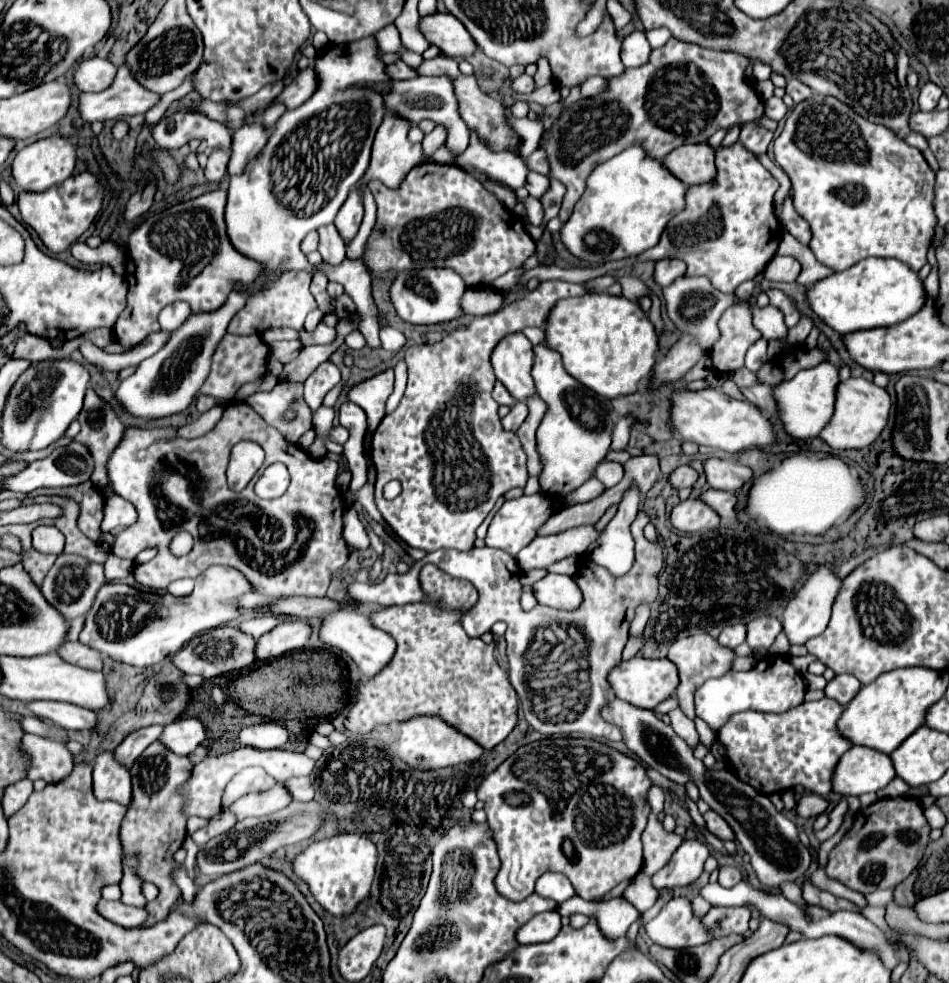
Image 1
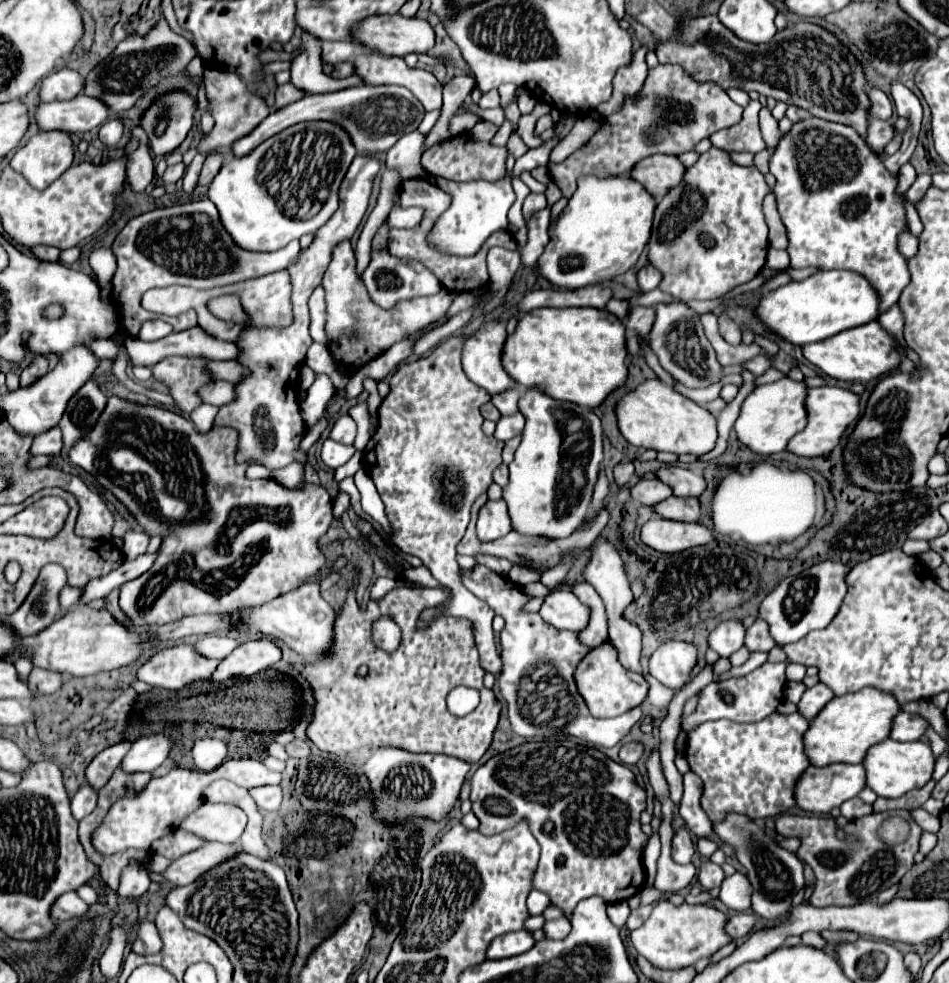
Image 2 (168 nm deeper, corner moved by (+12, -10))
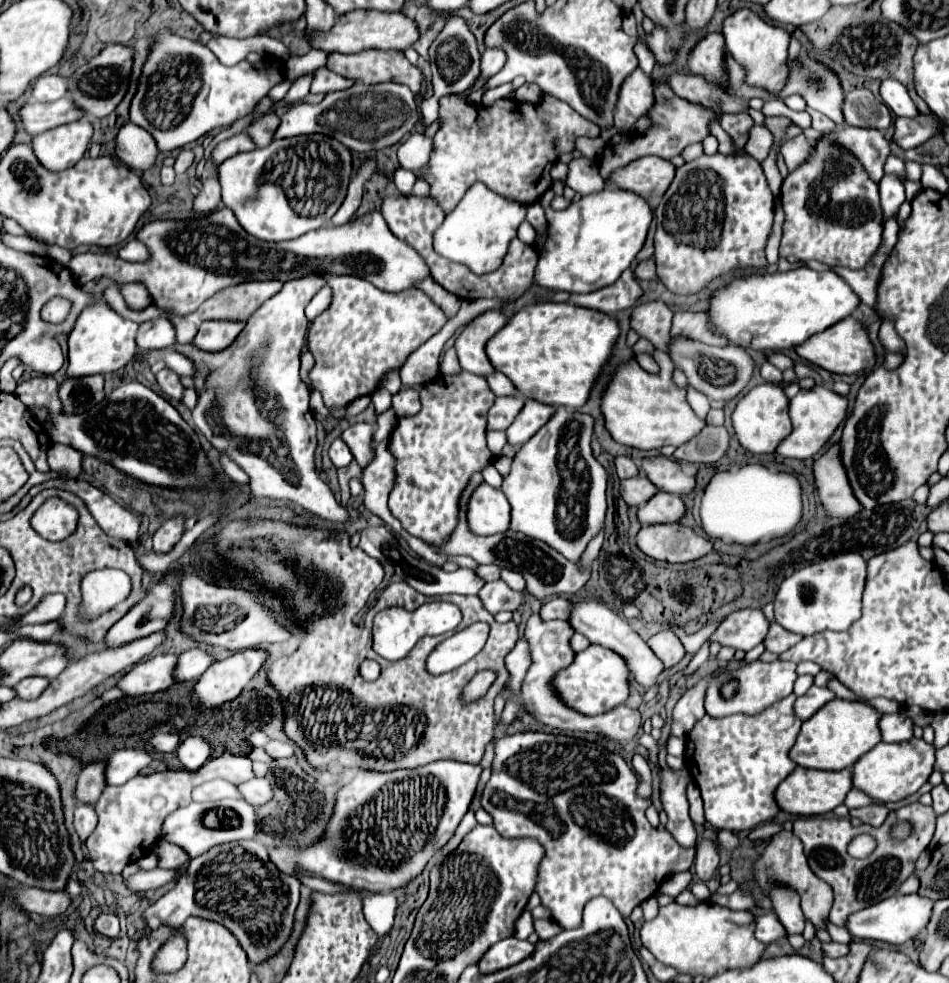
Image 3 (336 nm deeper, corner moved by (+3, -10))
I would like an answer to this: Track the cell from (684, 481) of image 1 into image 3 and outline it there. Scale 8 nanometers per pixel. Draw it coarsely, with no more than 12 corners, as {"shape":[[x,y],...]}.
{"shape":[[645,477],[621,481],[629,505],[647,503],[659,489]]}

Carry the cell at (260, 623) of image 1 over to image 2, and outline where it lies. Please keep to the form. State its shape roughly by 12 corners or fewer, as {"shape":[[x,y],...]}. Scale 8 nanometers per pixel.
{"shape":[[208,635],[194,649],[208,659],[224,659],[238,639]]}

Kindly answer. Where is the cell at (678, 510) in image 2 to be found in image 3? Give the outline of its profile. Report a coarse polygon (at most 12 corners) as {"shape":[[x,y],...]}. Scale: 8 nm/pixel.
{"shape":[[657,493],[639,507],[639,521],[677,523],[685,517],[679,495]]}

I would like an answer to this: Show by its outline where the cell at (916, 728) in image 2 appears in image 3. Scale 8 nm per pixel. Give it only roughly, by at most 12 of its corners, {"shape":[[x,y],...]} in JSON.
{"shape":[[901,713],[881,717],[885,743],[913,739],[913,721]]}

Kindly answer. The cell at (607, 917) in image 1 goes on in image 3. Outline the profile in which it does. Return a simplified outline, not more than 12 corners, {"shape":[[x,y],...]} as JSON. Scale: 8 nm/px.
{"shape":[[525,909],[517,919],[517,935],[527,939],[533,931],[531,911]]}

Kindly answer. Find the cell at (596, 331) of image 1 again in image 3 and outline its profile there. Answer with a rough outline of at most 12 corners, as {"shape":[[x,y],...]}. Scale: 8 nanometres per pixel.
{"shape":[[537,303],[489,339],[521,395],[583,407],[619,323]]}

